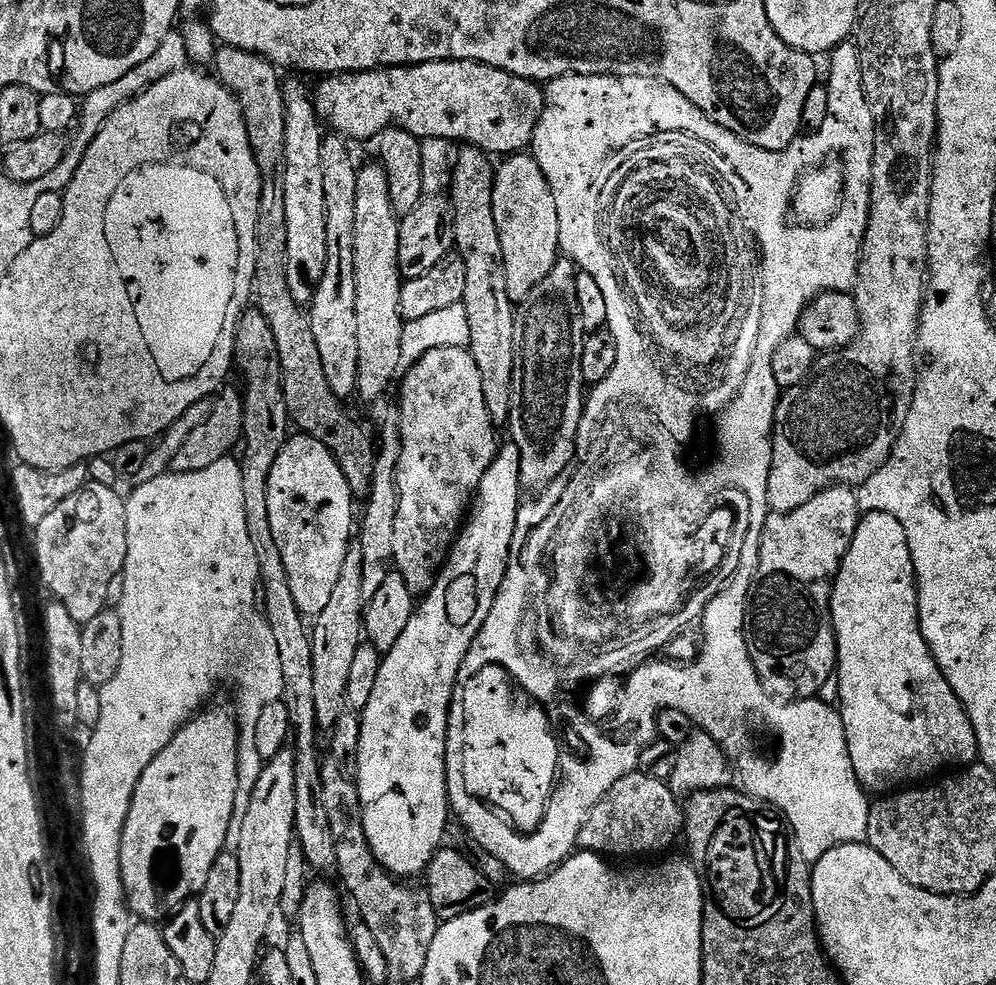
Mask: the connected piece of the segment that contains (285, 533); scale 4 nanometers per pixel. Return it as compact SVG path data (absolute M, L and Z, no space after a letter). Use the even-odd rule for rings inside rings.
M303 434L293 435L278 454L274 470L270 470L268 501L270 530L274 530L274 542L278 542L278 554L282 554L282 562L286 566L286 578L290 582L290 594L294 594L294 606L298 606L300 615L305 618L318 617L322 614L322 610L326 610L330 597L334 595L334 586L338 586L346 554L354 540L354 526L352 530L354 497L346 474L342 466L338 466L331 450L322 446L318 438Z

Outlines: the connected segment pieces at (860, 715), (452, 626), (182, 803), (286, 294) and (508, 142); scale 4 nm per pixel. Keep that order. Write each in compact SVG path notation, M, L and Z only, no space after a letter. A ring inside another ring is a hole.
M865 512L861 515L850 550L846 550L836 579L832 581L831 610L836 631L838 711L845 726L854 774L866 793L892 794L905 786L939 777L939 772L951 764L971 766L977 763L980 747L964 703L946 682L928 643L922 638L910 542L906 542L906 530L902 530L902 522L898 522L894 514Z
M511 442L501 443L490 470L486 470L478 486L470 515L452 545L448 562L441 570L436 584L419 601L406 630L402 630L402 638L398 638L392 649L383 653L374 694L370 694L370 702L360 716L360 749L354 773L354 783L360 795L359 812L362 814L368 845L376 861L385 873L397 878L423 877L428 871L428 864L445 843L448 816L450 820L446 742L452 691L456 688L458 670L474 638L482 630L504 575L508 573L508 555L518 530L516 519L520 516L520 492L522 485L518 446Z
M205 707L193 716L166 750L146 766L130 802L130 814L122 834L120 865L128 907L144 922L167 922L185 904L199 897L210 870L214 870L214 862L228 843L236 791L240 789L240 725L233 713L231 716L224 708L212 707Z
M225 45L217 49L212 64L217 80L231 90L240 104L250 150L254 150L254 162L258 162L258 170L264 180L256 223L256 269L251 291L255 307L262 315L268 312L296 312L302 306L294 302L290 282L286 282L286 190L283 177L286 130L284 91L279 69L261 56Z
M439 60L406 68L376 68L373 72L332 74L321 80L324 81L314 88L316 114L333 133L352 142L375 141L381 132L395 125L419 137L421 141L430 138L442 138L451 142L461 140L464 144L481 148L484 154L497 152L500 158L523 153L530 144L529 81L504 72L501 68L492 68L489 64L469 60Z

